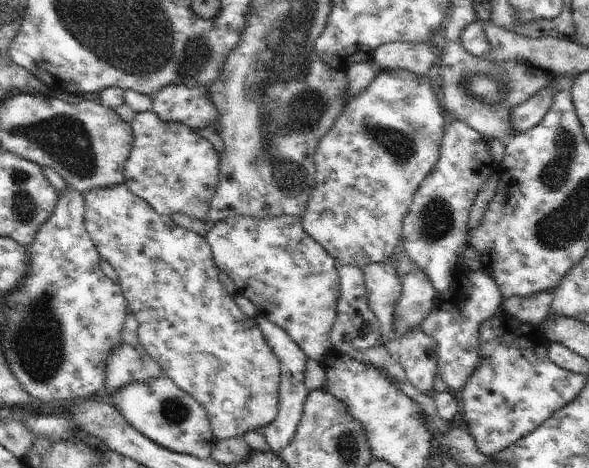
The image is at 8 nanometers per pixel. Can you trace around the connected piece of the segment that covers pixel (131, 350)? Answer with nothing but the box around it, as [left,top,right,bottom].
[103,314,162,395]

